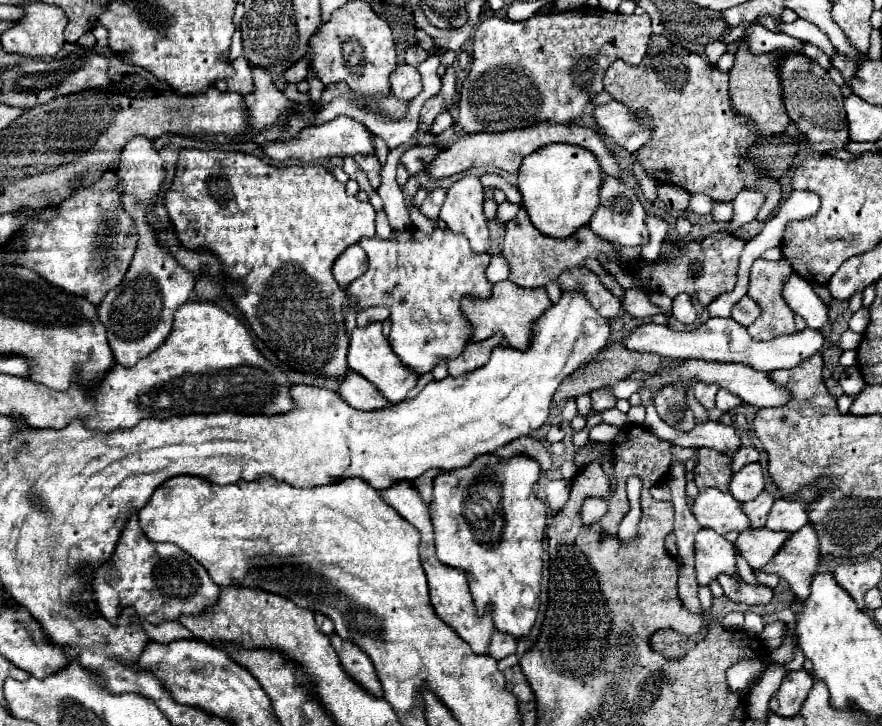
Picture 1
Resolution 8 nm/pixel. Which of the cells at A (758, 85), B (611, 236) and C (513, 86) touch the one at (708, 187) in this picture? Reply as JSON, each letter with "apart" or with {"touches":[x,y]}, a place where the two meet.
{"A":{"touches":[739,114]},"B":"apart","C":{"touches":[626,62]}}

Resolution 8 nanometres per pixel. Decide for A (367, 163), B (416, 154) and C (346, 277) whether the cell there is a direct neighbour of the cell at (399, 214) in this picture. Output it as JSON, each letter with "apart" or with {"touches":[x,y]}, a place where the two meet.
{"A":{"touches":[380,176]},"B":{"touches":[403,152]},"C":"apart"}

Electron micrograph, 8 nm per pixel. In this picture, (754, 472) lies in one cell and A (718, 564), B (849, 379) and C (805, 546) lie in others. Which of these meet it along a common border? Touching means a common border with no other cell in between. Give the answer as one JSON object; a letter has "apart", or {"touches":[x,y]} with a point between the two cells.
{"A":"apart","B":"apart","C":"apart"}

